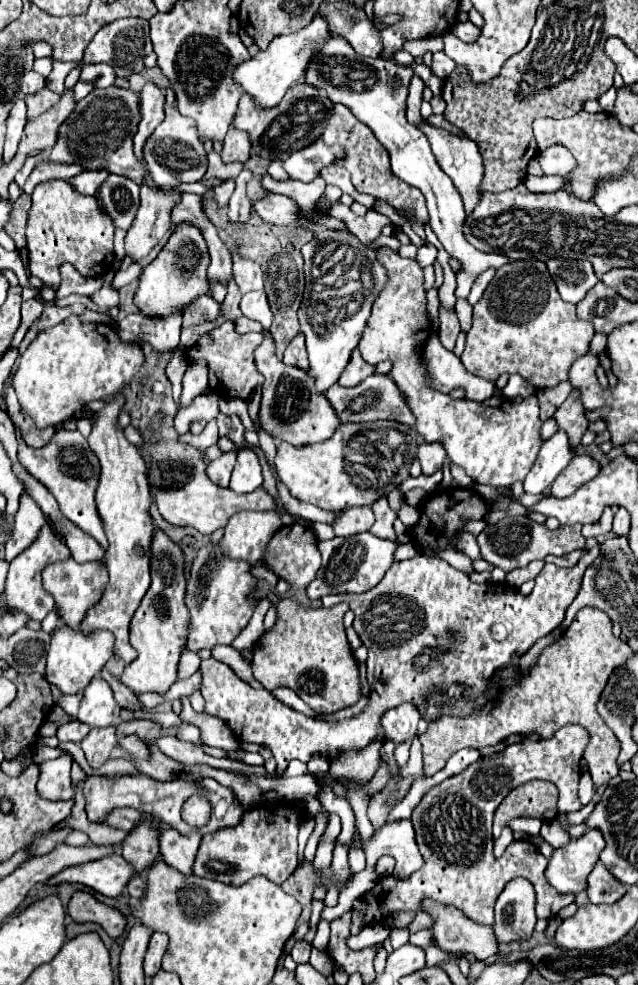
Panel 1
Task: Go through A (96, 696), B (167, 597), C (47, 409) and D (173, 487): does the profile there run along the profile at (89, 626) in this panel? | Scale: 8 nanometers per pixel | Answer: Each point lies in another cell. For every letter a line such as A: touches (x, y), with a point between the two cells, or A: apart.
A: apart
B: touches (140, 600)
C: touches (113, 395)
D: touches (147, 480)

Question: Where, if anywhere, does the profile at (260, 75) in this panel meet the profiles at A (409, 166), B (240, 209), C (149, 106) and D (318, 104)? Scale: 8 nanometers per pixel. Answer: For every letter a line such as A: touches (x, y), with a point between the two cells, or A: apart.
A: touches (312, 57)
B: apart
C: apart
D: touches (269, 107)

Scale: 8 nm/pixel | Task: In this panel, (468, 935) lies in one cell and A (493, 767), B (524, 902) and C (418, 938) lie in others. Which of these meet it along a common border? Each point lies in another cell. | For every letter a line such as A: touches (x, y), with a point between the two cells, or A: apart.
A: touches (450, 905)
B: touches (494, 934)
C: touches (432, 936)

